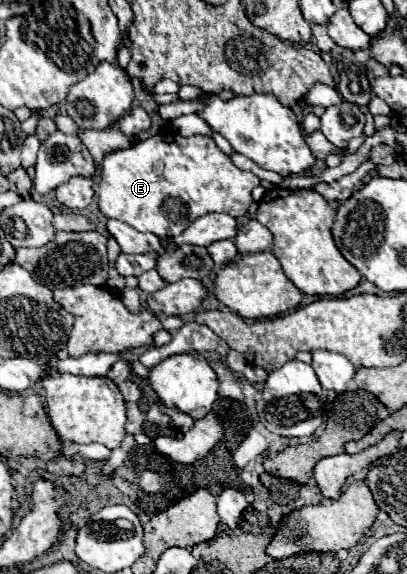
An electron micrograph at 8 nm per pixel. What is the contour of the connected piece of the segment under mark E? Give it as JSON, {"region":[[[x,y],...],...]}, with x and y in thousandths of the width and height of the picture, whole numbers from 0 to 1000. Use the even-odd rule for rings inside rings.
{"region":[[[403,228],[388,232],[359,246],[344,246],[314,260],[275,263],[251,280],[246,298],[246,340],[241,357],[246,368],[265,382],[290,382],[300,389],[324,392],[339,402],[369,402],[388,409],[393,416],[442,409],[477,382],[506,375],[506,371],[555,371],[570,378],[604,375],[619,343],[614,333],[639,322],[639,312],[614,298],[590,298],[560,270],[550,270],[521,239],[506,235],[472,235],[447,239],[432,228]]]}

